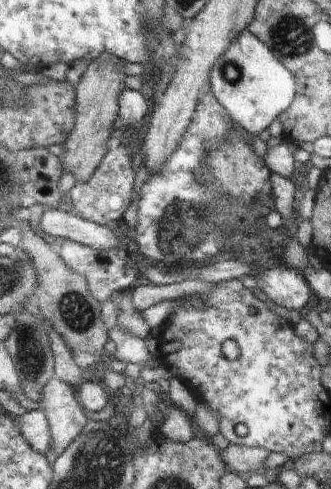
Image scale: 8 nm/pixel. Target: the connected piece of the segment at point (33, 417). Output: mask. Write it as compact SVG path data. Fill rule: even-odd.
M41 409L27 411L21 416L16 416L19 430L31 447L40 454L52 446L52 435L46 413Z

